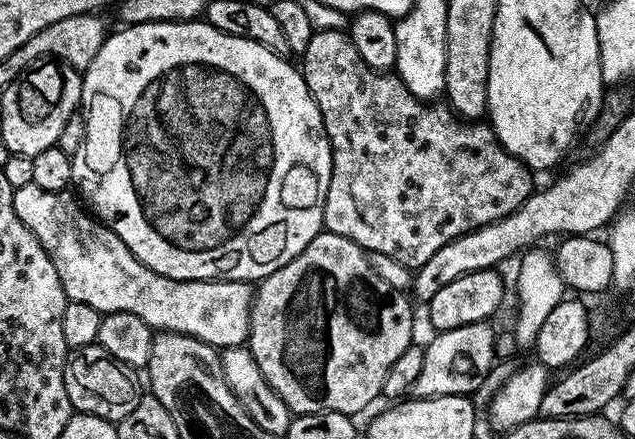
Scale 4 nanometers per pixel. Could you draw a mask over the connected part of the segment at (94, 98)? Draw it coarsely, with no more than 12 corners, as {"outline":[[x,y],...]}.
{"outline":[[106,37],[73,182],[144,266],[256,284],[325,224],[288,57]]}

